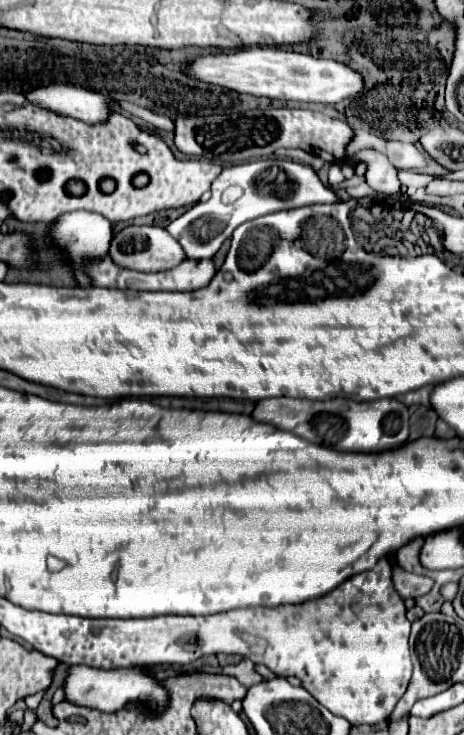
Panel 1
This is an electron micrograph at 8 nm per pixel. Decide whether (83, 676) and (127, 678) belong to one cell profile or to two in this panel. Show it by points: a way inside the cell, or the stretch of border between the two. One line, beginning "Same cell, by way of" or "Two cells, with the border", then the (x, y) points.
Same cell, by way of (106, 683)

